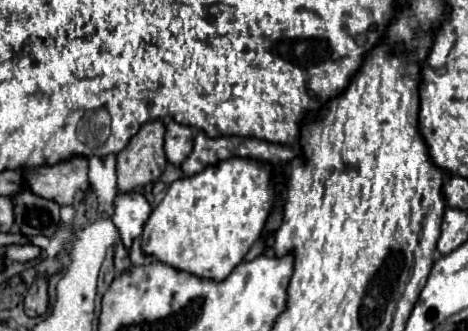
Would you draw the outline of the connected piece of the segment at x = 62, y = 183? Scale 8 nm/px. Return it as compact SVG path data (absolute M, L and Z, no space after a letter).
M74 156L68 162L54 166L30 168L24 174L30 190L46 200L54 200L60 206L72 206L76 192L88 192L88 160Z

